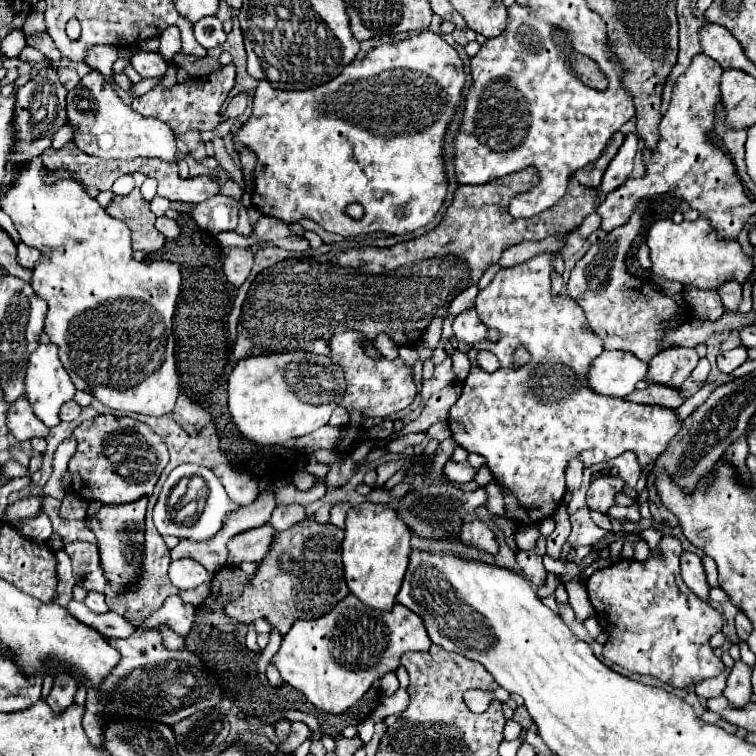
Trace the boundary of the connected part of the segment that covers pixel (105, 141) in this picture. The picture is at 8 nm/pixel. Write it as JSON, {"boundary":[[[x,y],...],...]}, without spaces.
{"boundary":[[[96,70],[86,74],[80,84],[68,92],[68,124],[74,130],[72,142],[86,154],[98,156],[104,160],[120,158],[120,160],[134,160],[134,158],[158,158],[164,162],[178,162],[176,152],[176,138],[172,130],[156,120],[156,118],[144,118],[142,114],[134,112],[130,106],[126,106],[110,82],[102,78]]]}

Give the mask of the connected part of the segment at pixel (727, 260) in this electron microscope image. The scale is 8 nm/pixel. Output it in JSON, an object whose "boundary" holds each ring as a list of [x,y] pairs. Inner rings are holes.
{"boundary":[[[700,216],[694,222],[674,224],[672,220],[658,220],[650,226],[646,244],[652,258],[652,274],[682,282],[684,286],[696,286],[702,290],[718,288],[724,280],[738,280],[744,284],[750,270],[754,270],[752,260],[742,252],[742,246],[736,238],[720,238],[712,230],[710,220]]]}

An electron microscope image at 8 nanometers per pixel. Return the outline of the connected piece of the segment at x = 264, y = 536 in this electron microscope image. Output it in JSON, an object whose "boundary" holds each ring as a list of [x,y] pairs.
{"boundary":[[[268,524],[236,534],[228,542],[228,564],[238,566],[242,562],[260,562],[268,554],[272,540],[274,528]]]}

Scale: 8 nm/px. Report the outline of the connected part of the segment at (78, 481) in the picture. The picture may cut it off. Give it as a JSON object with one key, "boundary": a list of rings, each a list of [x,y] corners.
{"boundary":[[[96,416],[92,420],[84,420],[73,431],[78,438],[78,448],[70,460],[72,474],[72,490],[76,496],[84,500],[98,500],[102,504],[126,504],[134,502],[142,496],[150,496],[162,470],[168,464],[168,448],[162,438],[150,430],[144,422],[132,418],[116,418],[116,416]]]}

